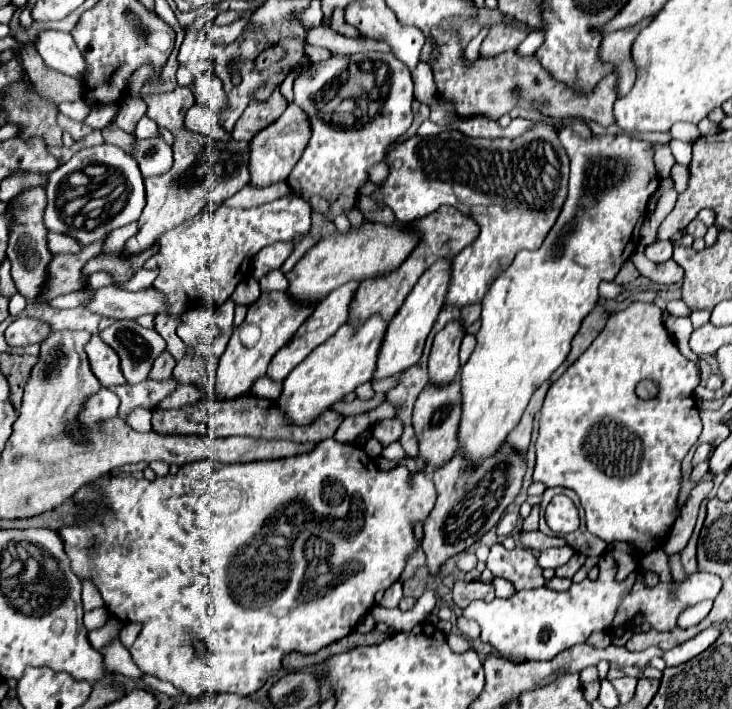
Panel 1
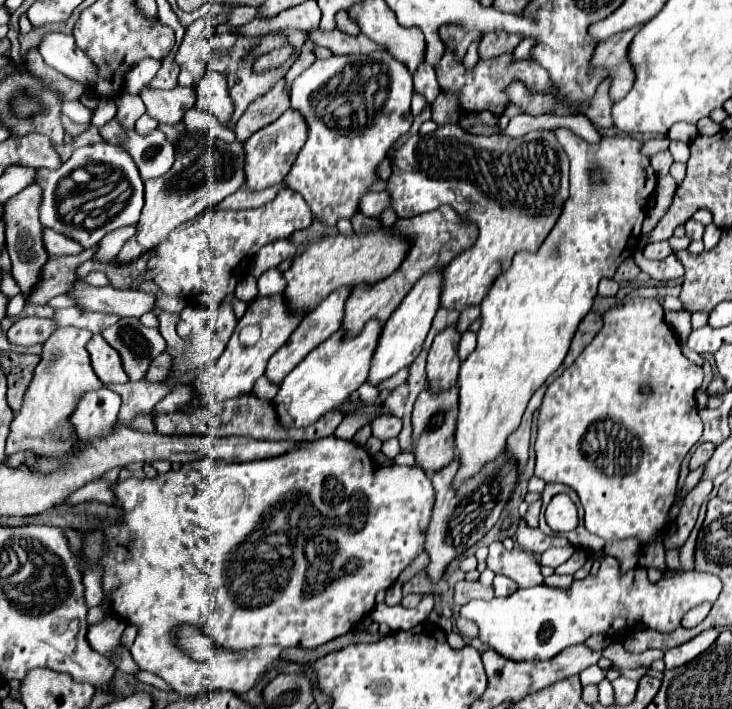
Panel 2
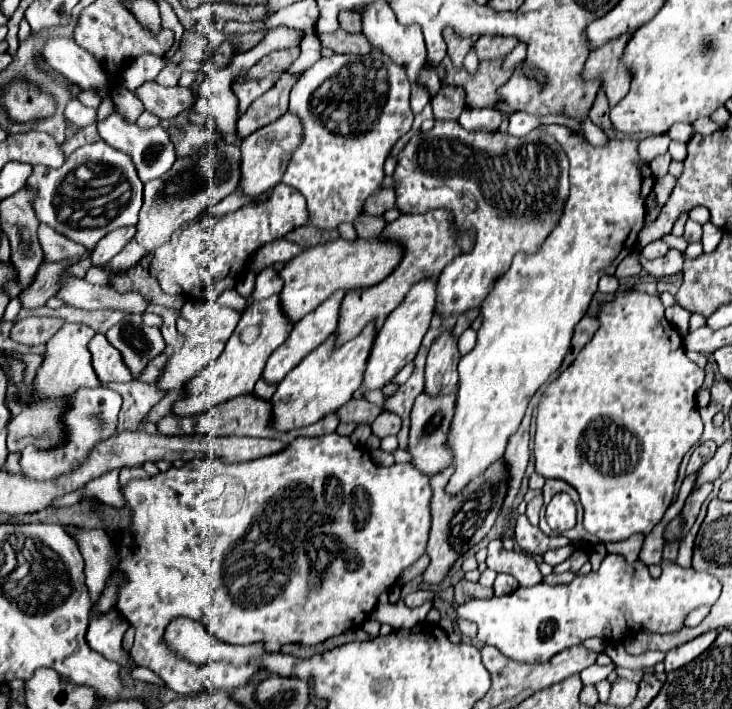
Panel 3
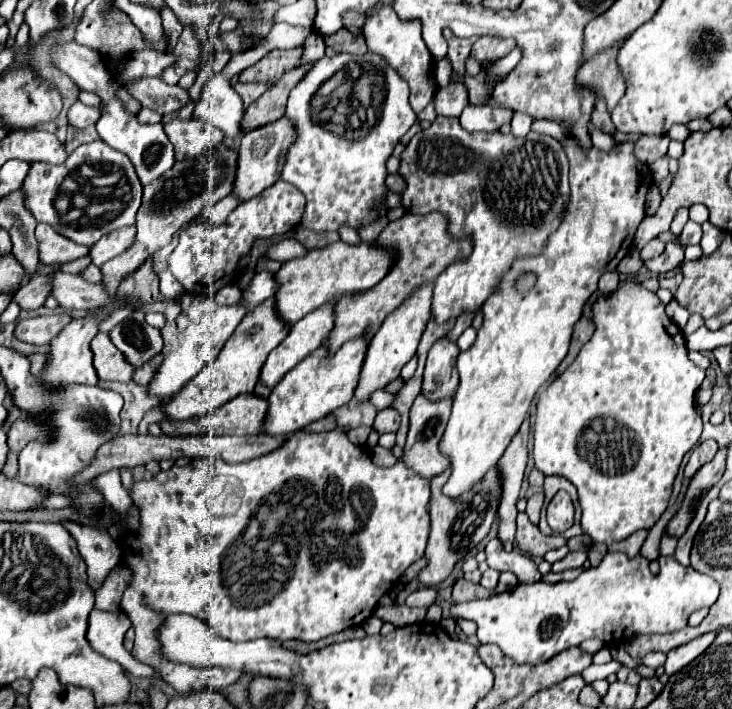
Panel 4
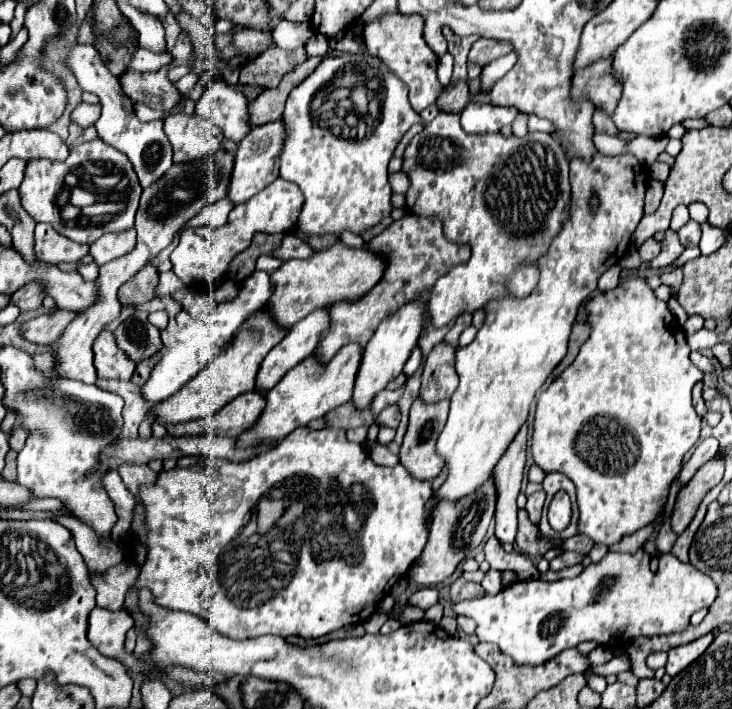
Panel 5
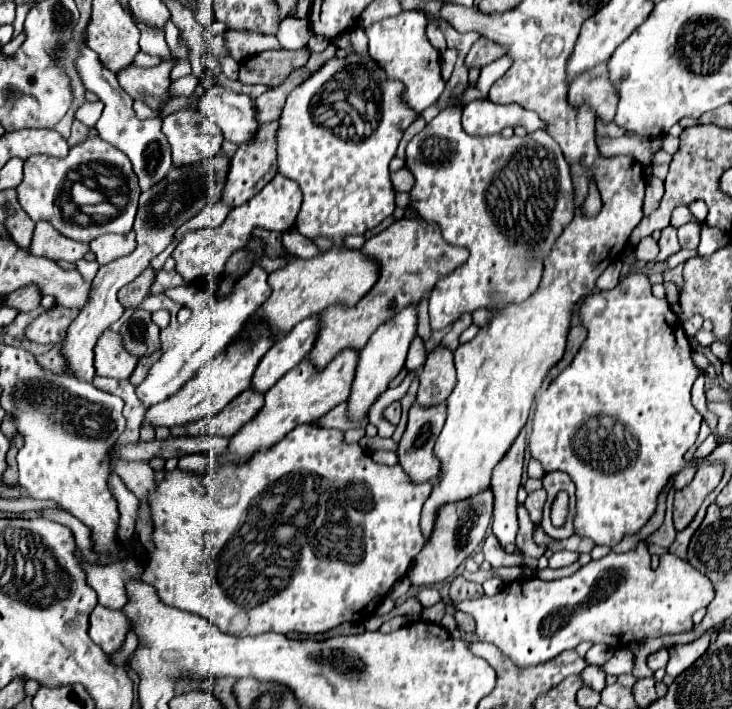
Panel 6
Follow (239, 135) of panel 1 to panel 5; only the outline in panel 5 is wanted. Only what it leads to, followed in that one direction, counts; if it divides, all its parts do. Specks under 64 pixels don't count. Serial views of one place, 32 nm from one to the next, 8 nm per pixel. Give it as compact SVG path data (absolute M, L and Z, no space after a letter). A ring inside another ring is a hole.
M308 58L304 64L296 66L292 72L288 72L276 88L266 88L254 102L250 102L248 122L254 126L262 126L262 124L280 120L284 114L284 104L286 104L290 90L296 84L300 84L308 76L308 72L312 72L312 68L316 68L316 64L320 60L322 58Z

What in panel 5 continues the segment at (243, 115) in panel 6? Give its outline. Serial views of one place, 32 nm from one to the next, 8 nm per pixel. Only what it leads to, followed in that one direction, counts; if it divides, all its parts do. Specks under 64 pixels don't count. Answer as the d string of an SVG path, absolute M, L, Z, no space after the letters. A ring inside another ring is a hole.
M220 76L206 84L202 98L194 110L200 118L218 126L226 138L240 142L248 134L248 102L242 92L236 92Z

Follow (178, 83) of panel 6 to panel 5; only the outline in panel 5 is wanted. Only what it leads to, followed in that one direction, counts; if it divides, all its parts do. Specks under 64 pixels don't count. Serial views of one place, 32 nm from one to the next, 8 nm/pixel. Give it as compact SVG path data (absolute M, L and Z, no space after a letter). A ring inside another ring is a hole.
M188 72L186 76L182 76L182 78L176 82L176 88L180 88L180 92L184 92L184 96L188 96L190 90L192 90L192 86L196 84L196 80L198 80L198 76L196 76L194 72Z

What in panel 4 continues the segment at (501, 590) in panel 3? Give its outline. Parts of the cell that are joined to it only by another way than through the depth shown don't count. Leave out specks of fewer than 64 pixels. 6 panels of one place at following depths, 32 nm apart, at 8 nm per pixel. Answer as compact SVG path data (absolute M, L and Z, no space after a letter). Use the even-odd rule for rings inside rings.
M502 572L499 576L496 594L513 589L518 584L518 580L511 572Z

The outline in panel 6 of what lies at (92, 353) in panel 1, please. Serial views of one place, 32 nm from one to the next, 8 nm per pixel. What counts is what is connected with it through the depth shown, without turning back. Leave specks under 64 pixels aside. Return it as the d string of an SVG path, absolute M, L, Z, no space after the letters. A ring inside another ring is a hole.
M106 330L94 346L94 368L98 376L128 380L136 368L136 356L128 356L116 332Z

